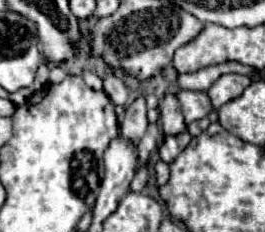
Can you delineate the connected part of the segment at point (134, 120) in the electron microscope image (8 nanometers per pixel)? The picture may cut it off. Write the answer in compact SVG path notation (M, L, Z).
M138 96L130 106L126 106L126 116L120 122L120 132L122 132L122 136L136 140L136 144L138 144L140 138L144 136L146 128L148 128L146 100L144 100L144 96Z

